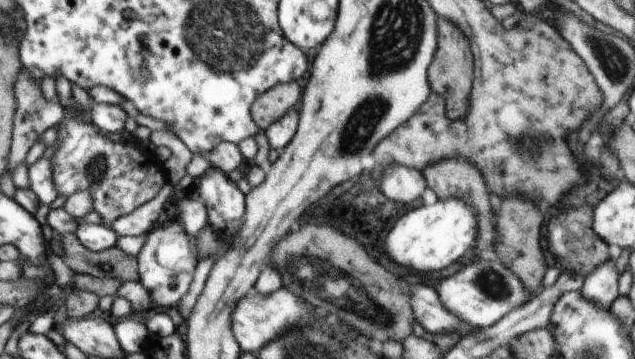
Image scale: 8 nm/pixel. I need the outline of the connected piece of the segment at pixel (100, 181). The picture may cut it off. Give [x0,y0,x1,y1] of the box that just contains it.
[51,102,167,228]

